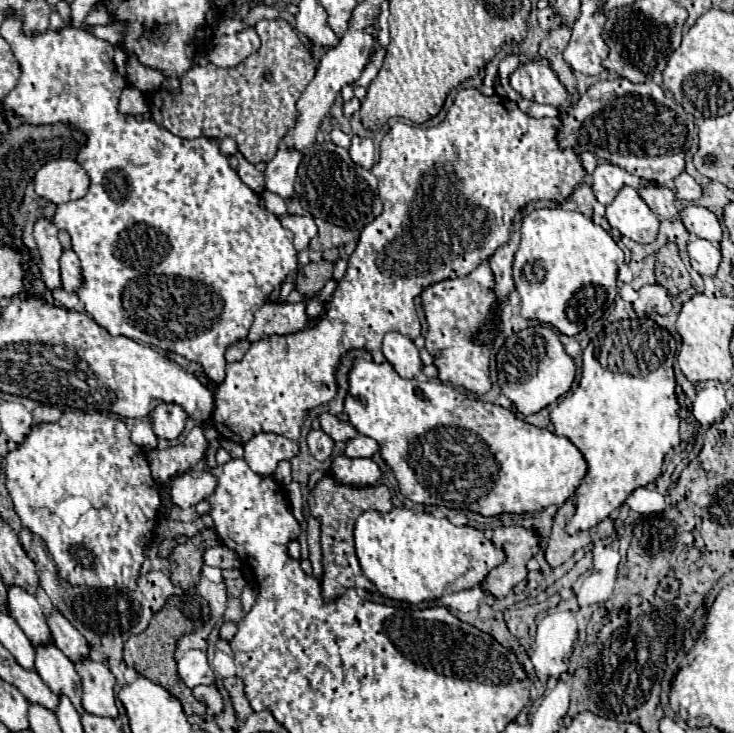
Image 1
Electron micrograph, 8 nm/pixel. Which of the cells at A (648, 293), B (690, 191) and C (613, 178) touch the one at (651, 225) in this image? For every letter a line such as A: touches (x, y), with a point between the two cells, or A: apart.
A: apart
B: apart
C: touches (619, 190)

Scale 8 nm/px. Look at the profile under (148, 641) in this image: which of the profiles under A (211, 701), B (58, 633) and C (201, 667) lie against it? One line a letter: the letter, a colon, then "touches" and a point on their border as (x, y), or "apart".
A: touches (199, 701)
B: apart
C: touches (179, 674)

